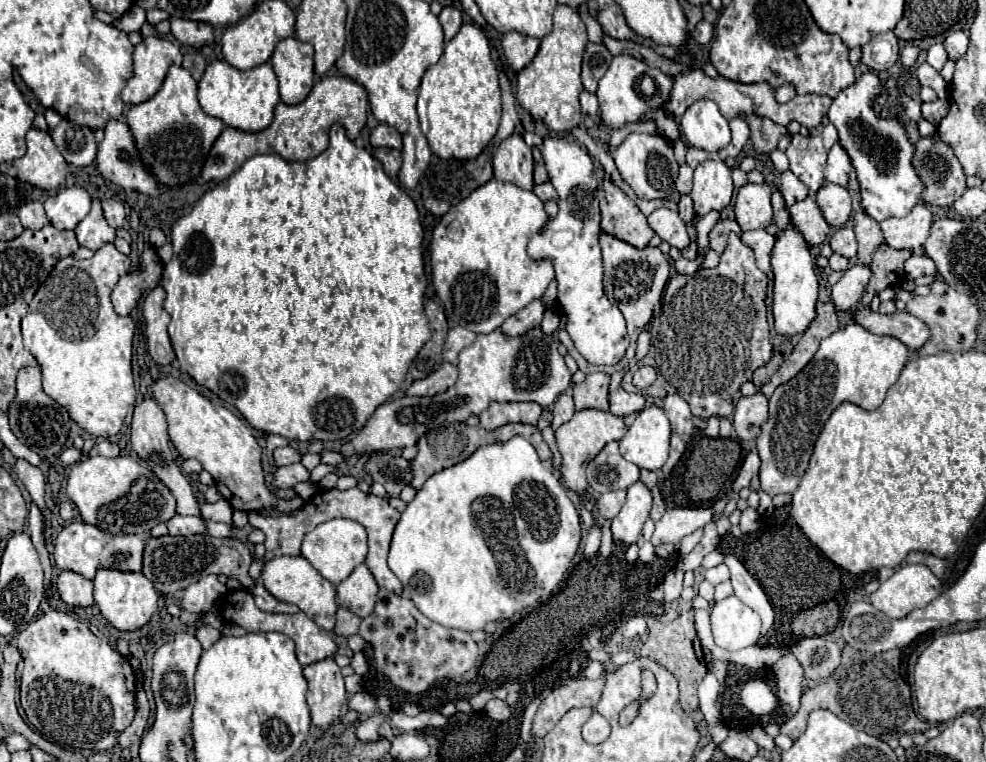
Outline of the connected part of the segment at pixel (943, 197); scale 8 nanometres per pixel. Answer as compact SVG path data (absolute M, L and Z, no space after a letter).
M938 137L916 143L916 171L924 177L924 203L950 207L966 189L966 175L960 169L952 149Z

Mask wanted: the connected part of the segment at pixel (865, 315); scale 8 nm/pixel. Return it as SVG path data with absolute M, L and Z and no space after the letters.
M860 309L856 311L856 323L864 325L872 333L892 335L900 339L910 351L922 349L930 339L930 327L922 319L906 311L896 311L894 315L880 315L872 313L870 309Z

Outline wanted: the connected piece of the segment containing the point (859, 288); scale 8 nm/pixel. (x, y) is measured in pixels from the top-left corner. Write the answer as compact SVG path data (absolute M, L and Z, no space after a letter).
M852 265L844 271L844 277L832 285L832 303L838 311L848 311L856 307L862 293L870 281L870 269L866 265Z

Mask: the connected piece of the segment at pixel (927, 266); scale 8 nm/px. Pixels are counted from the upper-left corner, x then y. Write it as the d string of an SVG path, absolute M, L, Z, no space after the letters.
M912 255L906 263L904 263L906 275L916 279L922 275L936 275L936 265L928 255Z

